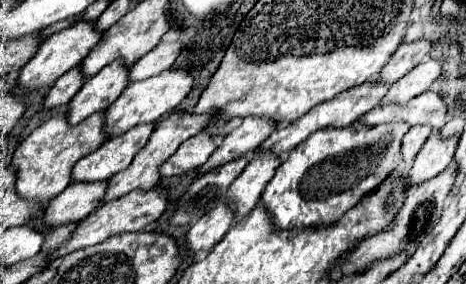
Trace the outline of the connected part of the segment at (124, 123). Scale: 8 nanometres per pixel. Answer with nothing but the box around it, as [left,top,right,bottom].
[103,71,193,139]

